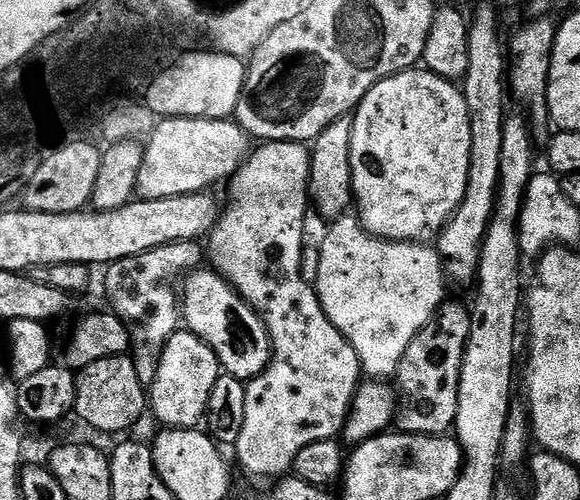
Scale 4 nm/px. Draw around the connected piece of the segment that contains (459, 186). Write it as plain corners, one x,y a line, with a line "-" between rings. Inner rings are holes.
425,68
403,70
380,80
366,93
350,118
350,127
352,198
362,227
389,242
426,244
437,239
442,227
460,208
468,186
472,131
465,93
455,83

